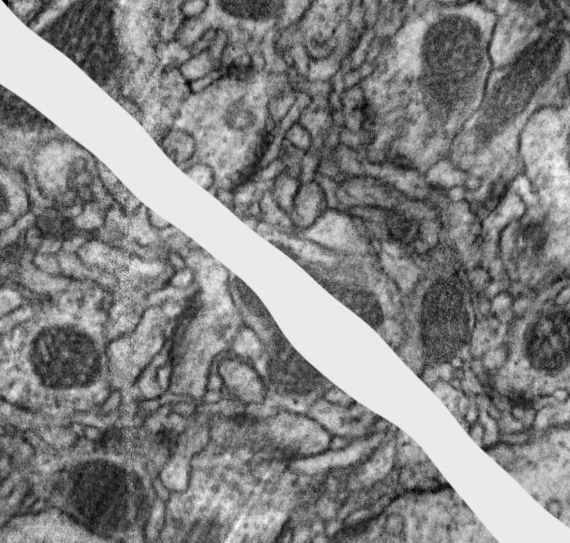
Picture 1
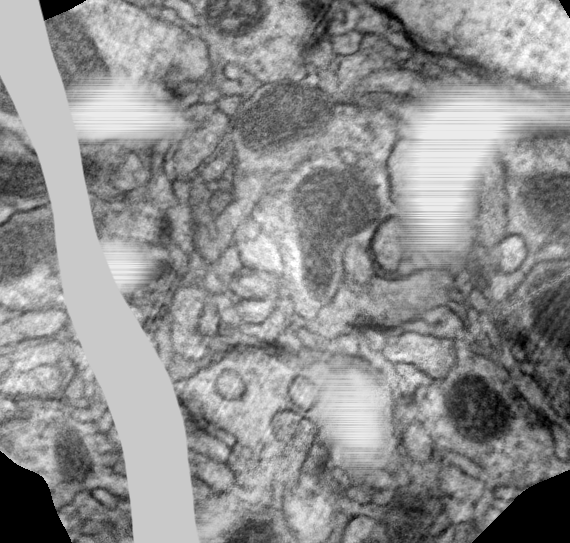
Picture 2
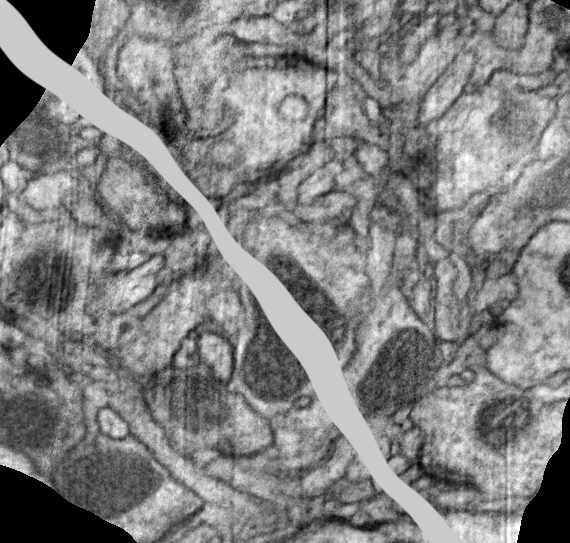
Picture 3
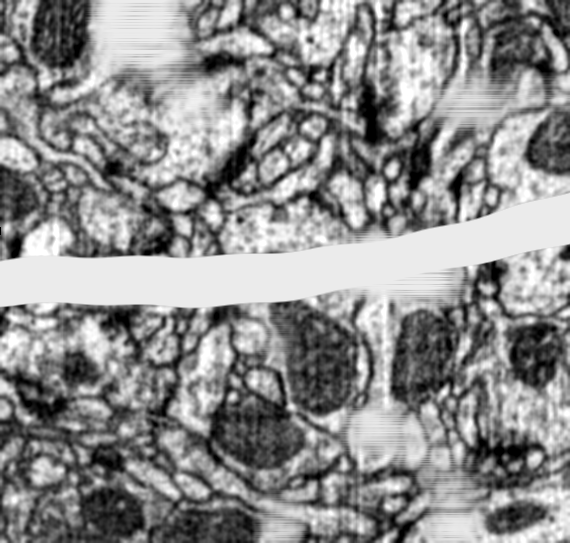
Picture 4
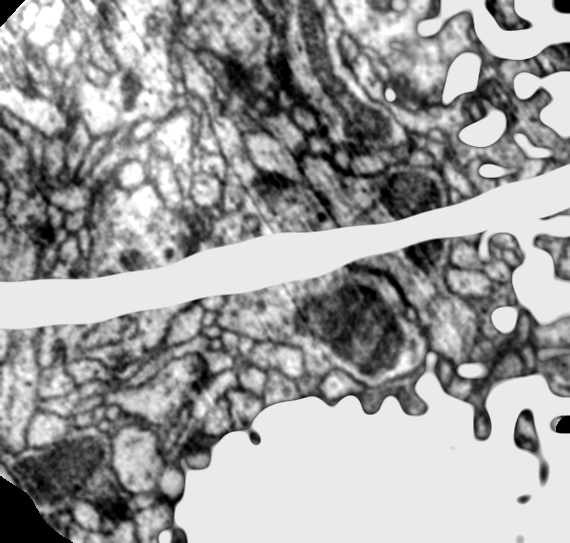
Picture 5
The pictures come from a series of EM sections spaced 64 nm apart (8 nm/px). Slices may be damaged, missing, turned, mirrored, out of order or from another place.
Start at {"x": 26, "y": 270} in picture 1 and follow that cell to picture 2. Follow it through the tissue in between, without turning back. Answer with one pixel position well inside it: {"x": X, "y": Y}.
{"x": 416, "y": 439}

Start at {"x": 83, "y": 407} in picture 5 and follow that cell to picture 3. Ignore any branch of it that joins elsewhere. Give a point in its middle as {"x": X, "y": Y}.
{"x": 111, "y": 145}

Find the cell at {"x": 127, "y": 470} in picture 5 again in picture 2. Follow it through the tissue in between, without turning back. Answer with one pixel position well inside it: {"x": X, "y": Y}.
{"x": 456, "y": 482}

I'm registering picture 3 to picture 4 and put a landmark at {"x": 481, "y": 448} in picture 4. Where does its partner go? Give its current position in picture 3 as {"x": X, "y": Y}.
{"x": 418, "y": 470}

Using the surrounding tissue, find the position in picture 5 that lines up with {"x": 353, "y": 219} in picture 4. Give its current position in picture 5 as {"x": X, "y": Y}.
{"x": 305, "y": 182}

